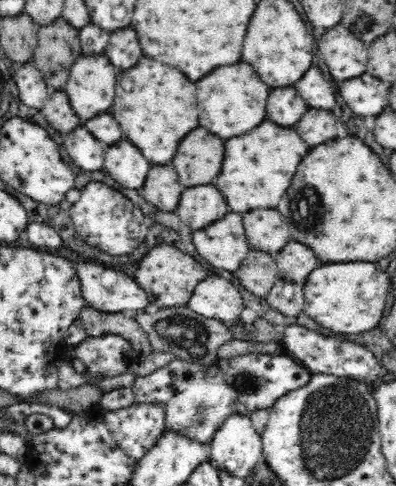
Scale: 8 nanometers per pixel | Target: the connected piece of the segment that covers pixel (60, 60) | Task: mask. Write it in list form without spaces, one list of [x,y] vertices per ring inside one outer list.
[[[61,16],[48,25],[40,26],[31,63],[36,66],[51,89],[61,89],[68,80],[72,64],[83,54],[79,30]]]

